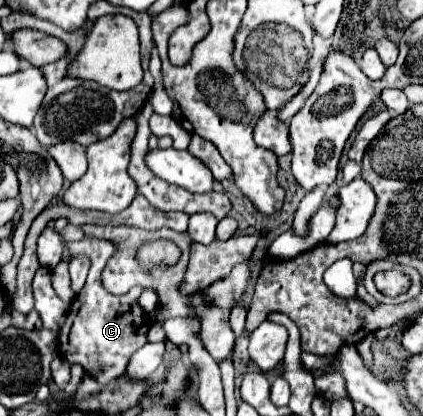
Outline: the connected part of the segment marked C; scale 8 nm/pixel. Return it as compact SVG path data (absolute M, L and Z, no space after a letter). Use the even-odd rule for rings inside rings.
M86 236L80 241L68 242L67 253L69 255L70 251L72 254L88 254L92 258L92 264L82 292L76 296L76 302L80 306L74 314L74 320L72 320L72 326L66 338L68 342L60 344L60 348L62 348L64 358L70 364L80 364L88 374L98 378L98 382L106 384L112 378L118 378L120 374L124 374L130 356L146 344L146 338L134 332L134 322L128 316L132 306L140 298L140 290L130 290L128 294L122 294L122 296L114 296L106 292L102 284L102 270L106 268L108 260L116 254L116 248L112 242Z

